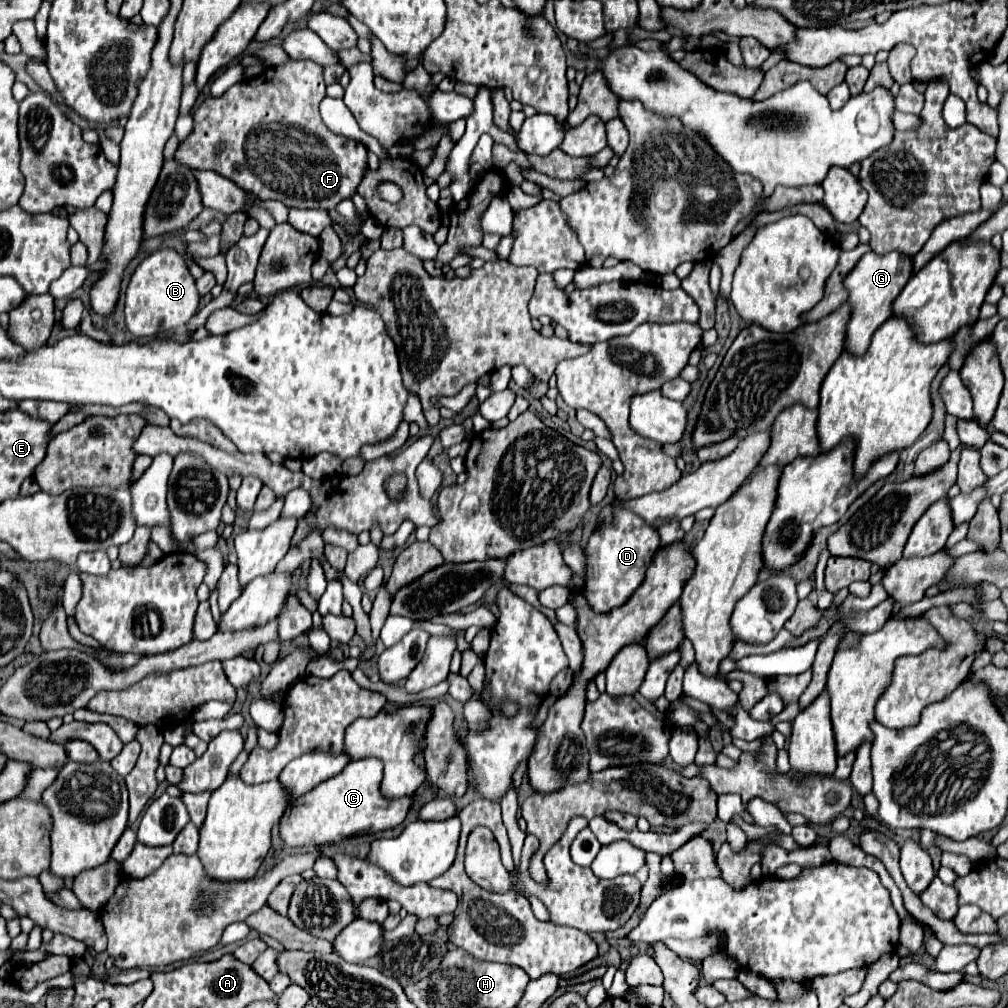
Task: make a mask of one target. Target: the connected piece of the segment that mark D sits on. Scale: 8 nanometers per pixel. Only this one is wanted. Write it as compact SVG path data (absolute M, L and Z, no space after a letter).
M618 508L614 524L606 528L596 528L588 540L588 548L586 548L588 604L596 612L608 612L610 608L624 604L630 598L630 594L642 584L650 558L654 556L658 546L660 546L658 532L654 528L642 522L642 518Z

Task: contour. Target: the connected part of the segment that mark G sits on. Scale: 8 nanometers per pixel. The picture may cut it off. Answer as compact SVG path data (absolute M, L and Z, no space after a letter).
M868 252L854 266L854 270L848 272L848 276L844 278L844 288L848 290L846 304L850 304L852 312L846 324L846 342L844 342L846 352L850 352L852 356L862 356L866 352L876 328L892 316L892 300L902 292L910 276L912 276L910 258L902 256L900 252L890 252L886 256L876 256L874 252Z

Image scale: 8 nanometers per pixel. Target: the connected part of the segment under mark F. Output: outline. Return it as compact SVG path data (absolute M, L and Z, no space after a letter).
M294 60L294 62L282 64L282 66L268 66L268 68L264 68L264 72L260 76L254 76L250 80L242 80L242 82L234 84L232 88L228 88L222 96L218 96L218 98L208 96L200 104L200 108L194 114L194 130L178 146L176 160L180 164L186 164L188 168L194 168L194 170L214 170L214 172L226 176L228 180L232 180L234 184L238 184L242 190L248 190L248 192L256 194L262 200L266 200L266 198L280 200L280 202L284 202L290 208L294 206L294 208L326 208L326 210L332 210L332 208L336 208L338 202L350 198L356 192L358 180L362 180L362 168L366 168L366 146L362 142L358 142L358 140L350 140L350 138L344 138L344 136L334 134L322 122L320 112L318 112L318 104L320 104L320 100L324 96L326 96L326 84L324 84L324 78L322 78L322 66L318 66L318 64L310 62L310 60L298 60L298 62Z

